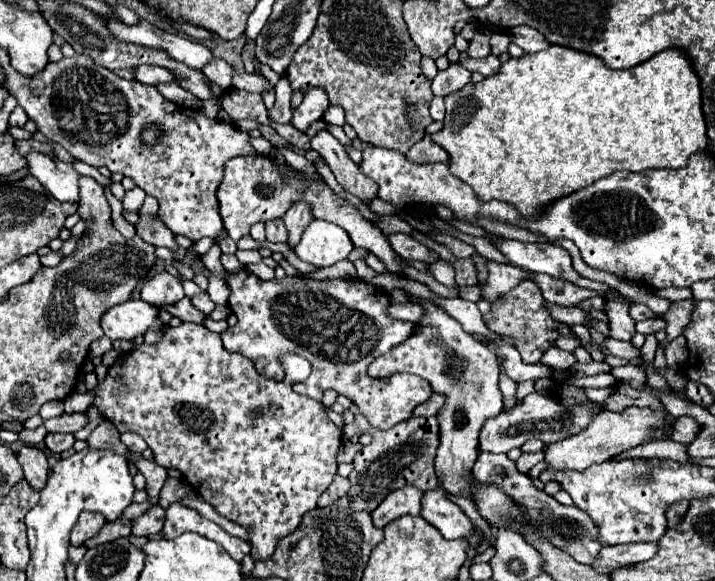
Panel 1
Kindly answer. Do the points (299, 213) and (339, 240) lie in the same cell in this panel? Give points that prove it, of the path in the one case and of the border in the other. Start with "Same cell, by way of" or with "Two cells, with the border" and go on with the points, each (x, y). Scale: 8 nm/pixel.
Two cells, with the border (294, 251), (295, 247), (300, 243), (304, 230), (306, 230), (308, 224), (310, 224), (310, 222), (312, 222), (313, 219)

